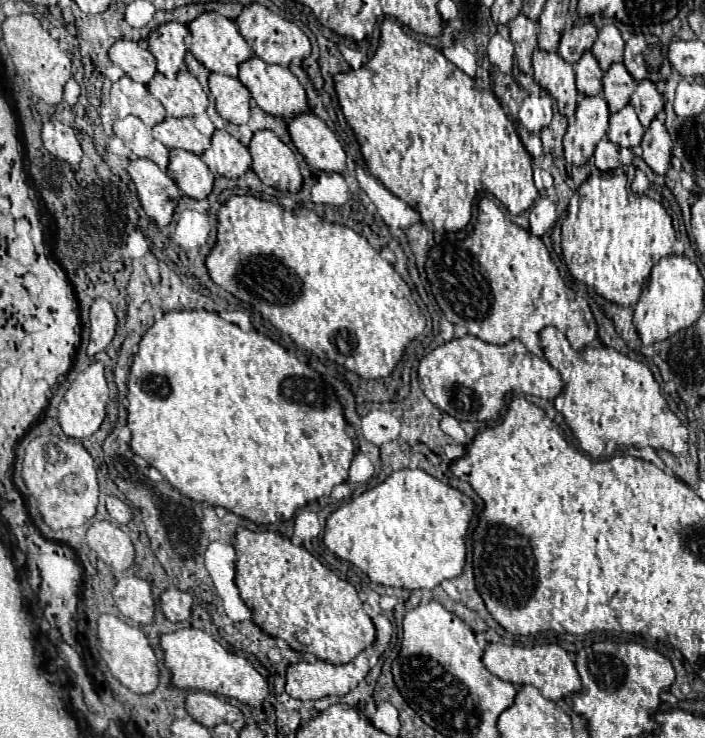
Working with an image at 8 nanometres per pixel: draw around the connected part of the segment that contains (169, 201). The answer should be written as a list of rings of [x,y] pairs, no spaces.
[[[133,159],[127,167],[143,211],[161,227],[169,225],[181,191],[175,181],[149,159]]]

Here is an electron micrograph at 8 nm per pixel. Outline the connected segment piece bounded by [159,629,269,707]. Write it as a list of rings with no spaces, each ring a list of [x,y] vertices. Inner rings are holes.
[[[179,629],[159,637],[159,647],[165,655],[165,667],[171,673],[171,687],[209,691],[223,697],[233,697],[241,703],[259,707],[269,695],[267,681],[255,671],[249,659],[221,647],[211,635],[201,629]]]

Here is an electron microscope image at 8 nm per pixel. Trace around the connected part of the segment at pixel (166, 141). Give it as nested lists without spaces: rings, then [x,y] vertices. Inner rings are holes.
[[[165,117],[153,129],[153,137],[159,139],[167,149],[181,147],[195,155],[201,155],[209,147],[209,137],[197,131],[191,117]]]

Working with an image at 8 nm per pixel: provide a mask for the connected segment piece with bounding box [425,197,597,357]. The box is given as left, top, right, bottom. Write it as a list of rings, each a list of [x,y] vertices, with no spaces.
[[[481,197],[477,205],[477,221],[473,231],[465,239],[443,241],[429,249],[425,261],[427,281],[431,283],[431,293],[443,311],[443,315],[455,323],[463,325],[467,333],[479,337],[481,341],[503,345],[505,341],[519,339],[533,355],[543,357],[539,331],[547,325],[557,327],[565,333],[573,349],[587,347],[597,337],[597,323],[585,299],[577,297],[559,277],[557,267],[551,261],[551,255],[542,239],[527,229],[517,227],[491,197]]]

